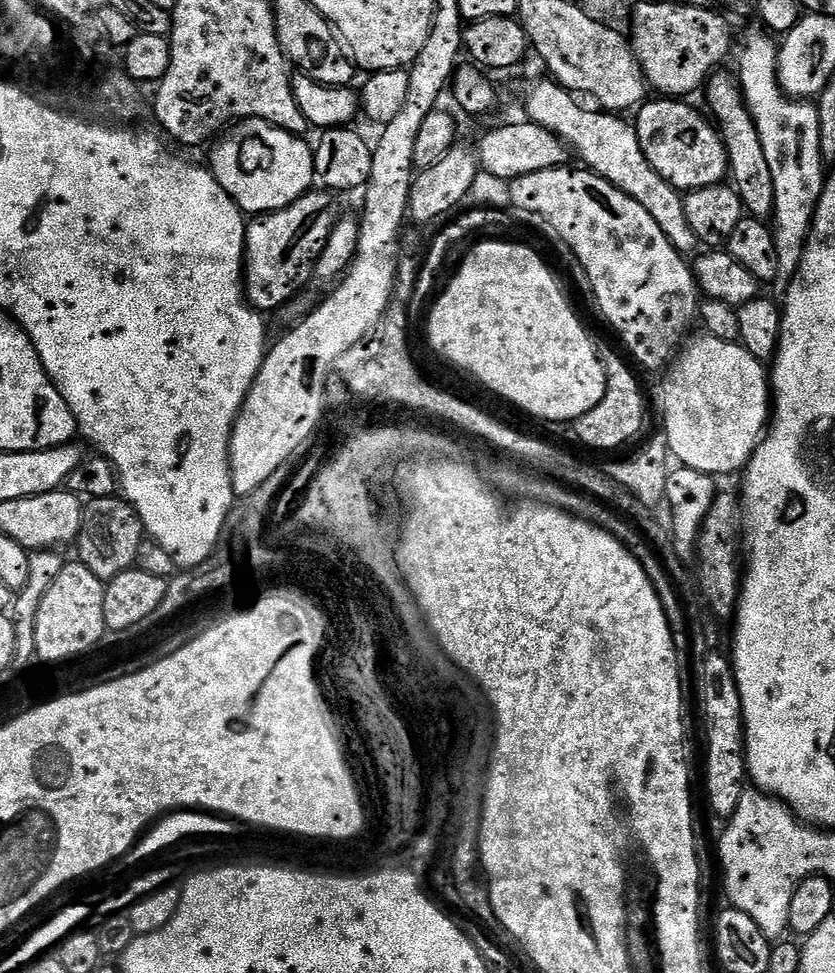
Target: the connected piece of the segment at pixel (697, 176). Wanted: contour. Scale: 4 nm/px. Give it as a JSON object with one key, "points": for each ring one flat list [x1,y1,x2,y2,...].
{"points":[[676,98,655,99,639,105,634,119,636,137,642,146,642,154,646,154,646,162,654,166,667,184,684,194,725,183,728,155,713,121,703,111,695,112,688,102]]}

